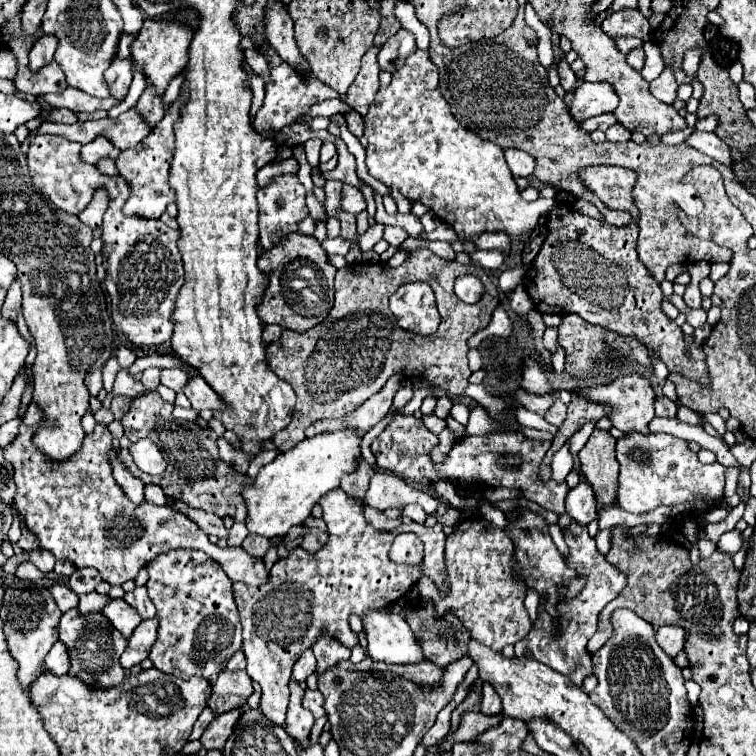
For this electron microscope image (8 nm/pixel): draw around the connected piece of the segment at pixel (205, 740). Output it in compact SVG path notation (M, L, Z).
M231 710L225 714L217 714L215 720L207 726L207 730L201 736L201 744L203 748L211 750L221 750L229 738L229 734L233 734L233 726L237 726L237 718L241 718L241 710Z

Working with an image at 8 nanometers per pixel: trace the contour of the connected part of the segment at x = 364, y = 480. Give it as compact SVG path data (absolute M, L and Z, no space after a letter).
M359 466L353 474L349 474L341 480L341 490L345 490L345 494L349 494L351 498L363 500L373 474L375 474L375 470L371 466Z

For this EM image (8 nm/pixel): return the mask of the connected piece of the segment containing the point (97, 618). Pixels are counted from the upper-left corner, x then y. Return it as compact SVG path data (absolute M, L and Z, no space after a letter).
M79 608L67 610L59 620L59 640L69 650L69 676L81 678L87 686L119 686L125 680L125 670L119 662L125 652L125 638L109 626L109 620L101 612L81 614Z

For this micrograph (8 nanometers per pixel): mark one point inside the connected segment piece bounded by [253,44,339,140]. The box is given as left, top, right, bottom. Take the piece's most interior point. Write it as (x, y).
(288, 96)

